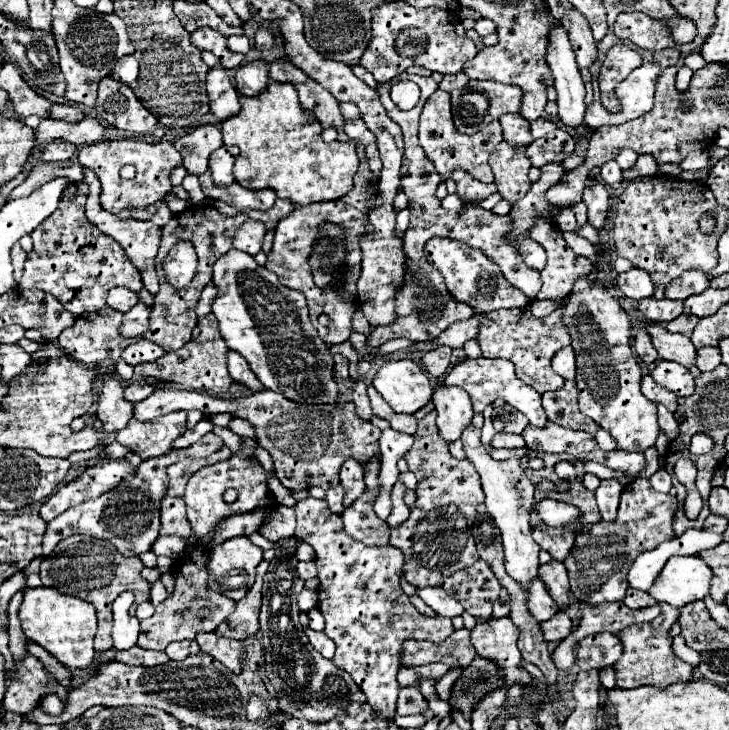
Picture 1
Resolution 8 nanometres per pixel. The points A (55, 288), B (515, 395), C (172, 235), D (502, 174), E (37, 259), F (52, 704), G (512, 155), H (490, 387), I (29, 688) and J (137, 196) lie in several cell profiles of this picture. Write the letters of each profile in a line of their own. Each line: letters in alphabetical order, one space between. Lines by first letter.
A E
B H
C
D G
F
I
J

